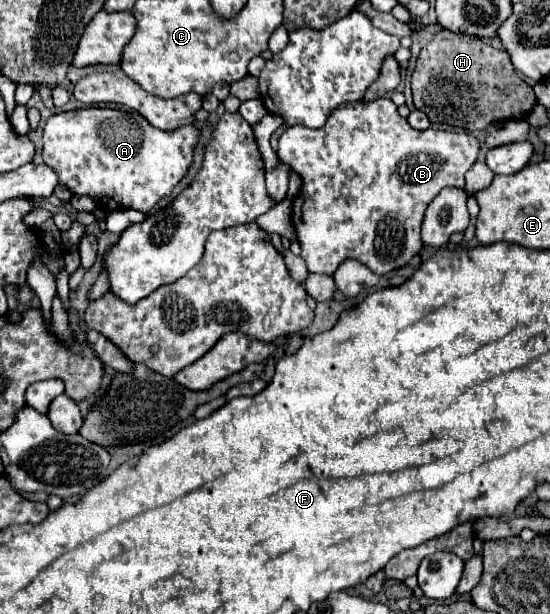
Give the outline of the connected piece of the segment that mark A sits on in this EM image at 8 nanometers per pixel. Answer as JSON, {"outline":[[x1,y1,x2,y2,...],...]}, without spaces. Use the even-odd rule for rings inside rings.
{"outline":[[80,108,48,118,44,126,44,162,56,168,60,174,60,184,76,196,90,196,100,210,112,212,122,208,150,212,164,196,168,196,180,180,188,174,194,162,194,146,200,138,200,128,182,126,172,132,154,128,138,112,120,112,114,108]]}

